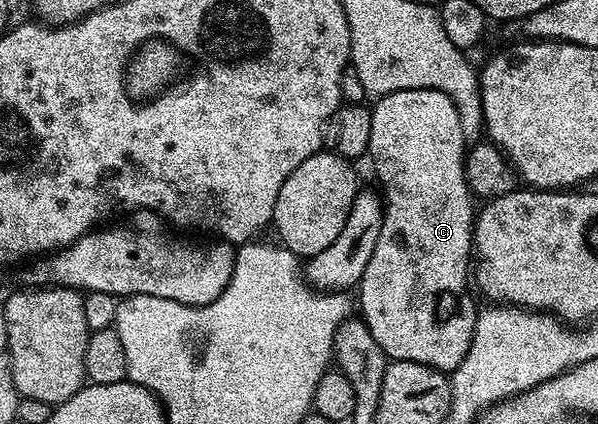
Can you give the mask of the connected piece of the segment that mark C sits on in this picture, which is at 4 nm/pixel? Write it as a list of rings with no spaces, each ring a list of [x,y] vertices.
[[[410,89],[409,91],[393,91],[389,95],[378,98],[370,106],[371,126],[369,127],[369,147],[367,153],[371,161],[375,164],[375,173],[379,176],[379,181],[383,184],[381,188],[382,196],[385,198],[385,208],[383,210],[383,222],[381,223],[381,235],[377,239],[377,247],[373,247],[373,255],[365,267],[363,277],[359,280],[357,292],[357,309],[361,312],[361,318],[372,332],[374,339],[384,349],[388,358],[397,361],[412,361],[428,365],[434,369],[452,371],[465,359],[465,351],[469,351],[469,343],[473,339],[475,330],[475,318],[477,316],[477,305],[471,302],[471,293],[467,290],[469,285],[469,270],[473,265],[473,234],[475,232],[475,218],[477,216],[477,205],[473,200],[471,188],[467,186],[467,176],[463,170],[465,160],[465,150],[469,142],[463,135],[461,127],[461,115],[449,95],[445,91],[436,89]]]

